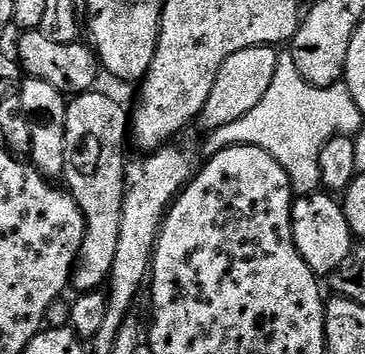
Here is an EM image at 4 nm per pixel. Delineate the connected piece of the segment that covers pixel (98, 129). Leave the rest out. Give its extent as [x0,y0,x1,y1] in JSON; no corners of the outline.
[62,90,130,293]

